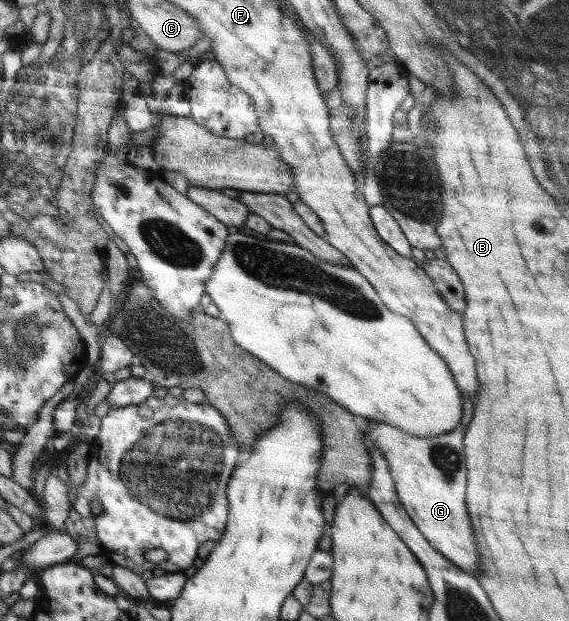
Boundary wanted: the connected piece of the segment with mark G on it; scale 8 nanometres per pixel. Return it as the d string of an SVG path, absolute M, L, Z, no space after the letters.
M462 393L459 427L435 437L415 437L385 422L370 419L363 438L377 447L388 462L400 503L427 542L445 558L473 576L479 575L480 556L466 505L467 467L464 451L465 430L473 419L474 404Z

